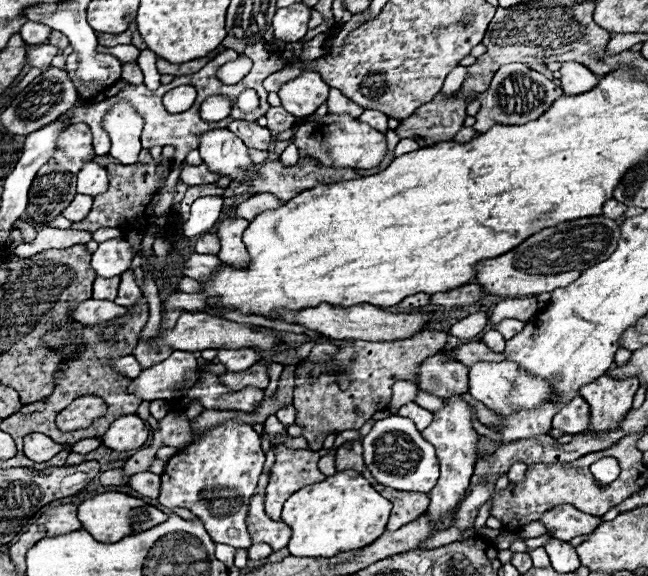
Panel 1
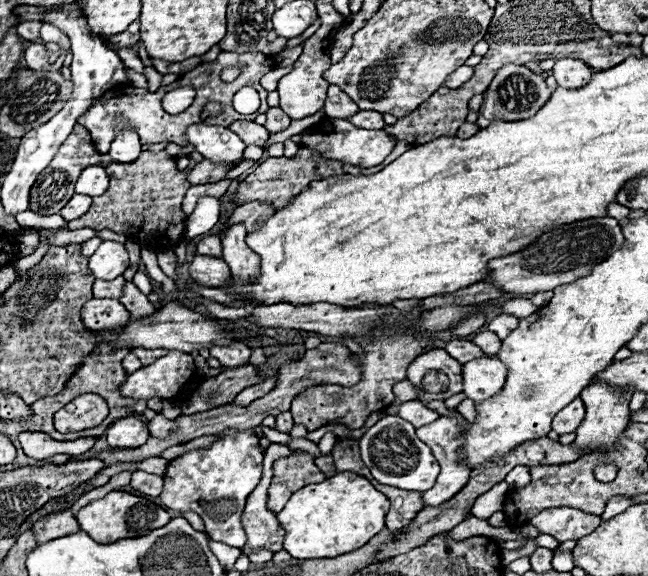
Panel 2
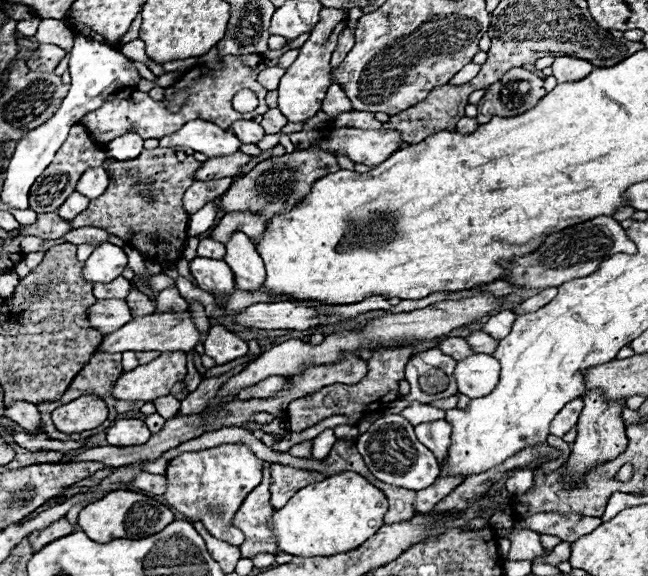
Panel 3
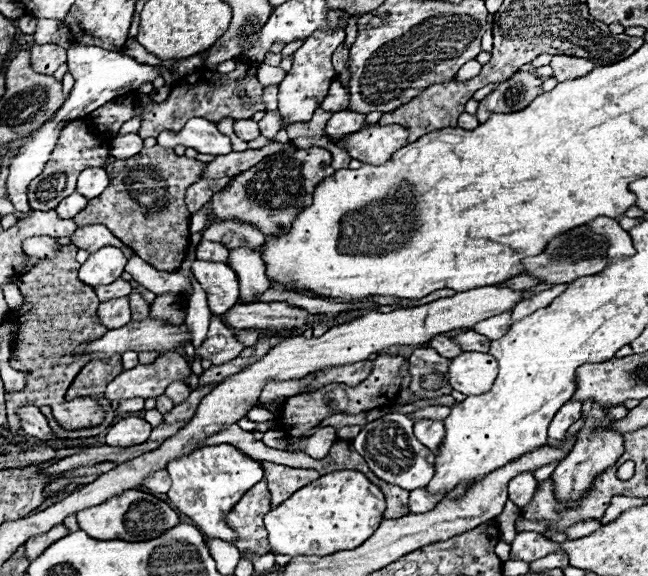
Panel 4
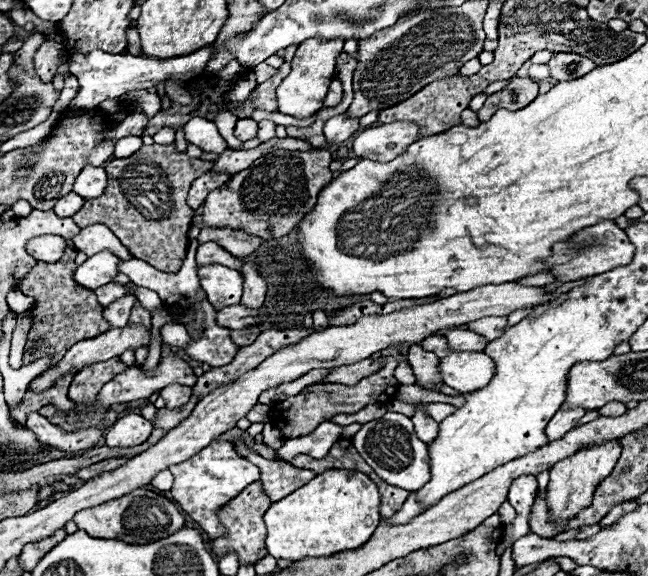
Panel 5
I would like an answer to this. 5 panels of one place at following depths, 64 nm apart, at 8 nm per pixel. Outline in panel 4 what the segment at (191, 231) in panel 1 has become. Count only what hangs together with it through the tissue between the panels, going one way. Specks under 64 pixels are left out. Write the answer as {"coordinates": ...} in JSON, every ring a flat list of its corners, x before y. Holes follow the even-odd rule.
{"coordinates":[[198,210,198,212,192,214,192,218,190,218,190,232,192,232,192,234,194,234,194,232,202,232,208,224,210,224,210,220,208,220,208,210]]}

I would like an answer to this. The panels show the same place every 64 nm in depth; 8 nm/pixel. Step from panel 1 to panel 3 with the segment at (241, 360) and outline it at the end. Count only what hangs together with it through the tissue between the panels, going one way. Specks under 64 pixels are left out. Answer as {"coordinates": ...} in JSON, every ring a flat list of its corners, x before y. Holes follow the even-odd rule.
{"coordinates":[[212,326,206,340,206,356,214,358,218,364,228,364,248,354,248,344,236,334,228,332,224,326]]}

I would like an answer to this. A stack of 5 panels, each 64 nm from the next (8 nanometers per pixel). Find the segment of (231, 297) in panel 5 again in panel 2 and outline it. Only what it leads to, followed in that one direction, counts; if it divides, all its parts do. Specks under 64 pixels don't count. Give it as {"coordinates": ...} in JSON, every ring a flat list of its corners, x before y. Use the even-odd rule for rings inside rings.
{"coordinates":[[196,254,188,266,190,278,208,288,222,286,224,280,230,278,228,272,230,272,230,268,226,266,226,262,222,258,212,258,212,256,202,256,202,254]]}

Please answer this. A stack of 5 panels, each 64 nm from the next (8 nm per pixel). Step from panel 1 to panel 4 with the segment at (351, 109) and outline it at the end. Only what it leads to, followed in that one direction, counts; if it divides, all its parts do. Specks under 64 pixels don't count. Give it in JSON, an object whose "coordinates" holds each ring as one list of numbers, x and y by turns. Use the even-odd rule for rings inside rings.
{"coordinates":[[334,80,330,84,328,96,322,102,322,110,326,110,326,112,338,112,342,108,348,108,348,92,346,92,346,88,338,80]]}

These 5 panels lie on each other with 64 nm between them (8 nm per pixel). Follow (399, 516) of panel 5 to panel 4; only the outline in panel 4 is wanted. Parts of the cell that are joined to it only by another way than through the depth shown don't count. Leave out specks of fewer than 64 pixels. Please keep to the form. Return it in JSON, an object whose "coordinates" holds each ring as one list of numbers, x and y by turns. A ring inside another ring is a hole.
{"coordinates":[[424,488,422,490,418,490,418,492,410,492,410,502,408,502,408,506,410,506,410,514,419,514,432,510,436,506,436,502,440,502,444,496,432,496,430,492,424,492]]}

